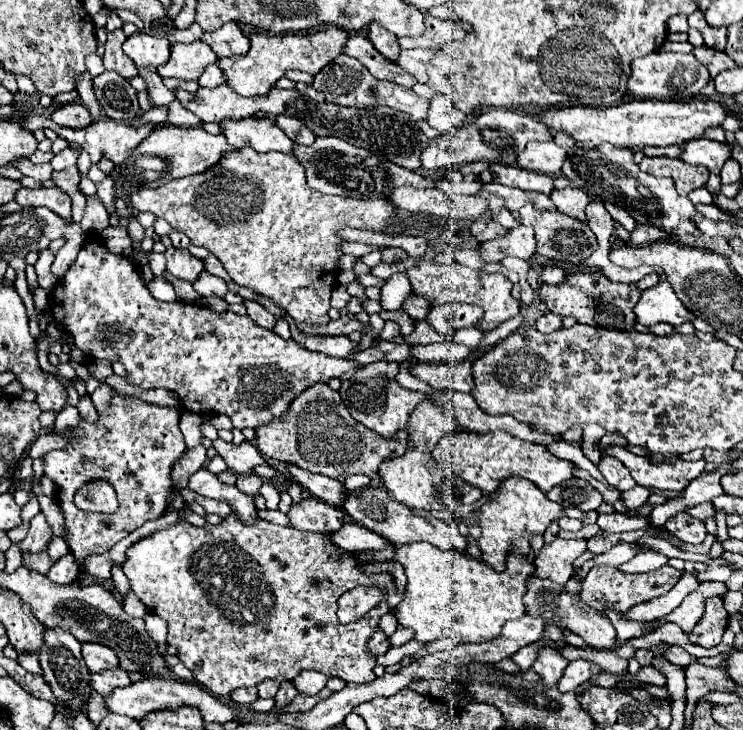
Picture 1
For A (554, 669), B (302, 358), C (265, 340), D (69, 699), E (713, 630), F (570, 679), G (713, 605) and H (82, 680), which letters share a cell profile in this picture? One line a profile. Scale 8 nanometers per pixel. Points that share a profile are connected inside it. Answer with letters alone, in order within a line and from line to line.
A
B C
D H
E G
F

